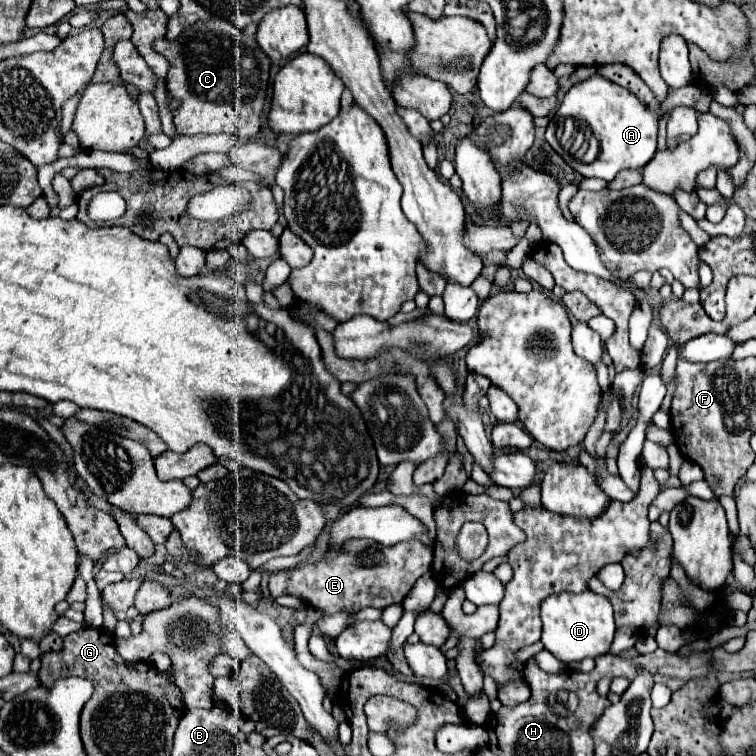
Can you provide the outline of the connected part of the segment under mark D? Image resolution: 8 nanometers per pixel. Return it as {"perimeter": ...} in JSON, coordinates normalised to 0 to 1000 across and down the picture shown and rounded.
{"perimeter":[[[774,780],[769,786],[742,783],[721,791],[716,796],[716,820],[718,820],[716,849],[742,876],[790,870],[806,860],[813,841],[811,804],[806,794],[782,780]]]}

